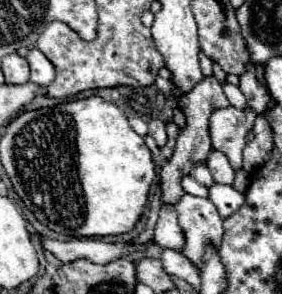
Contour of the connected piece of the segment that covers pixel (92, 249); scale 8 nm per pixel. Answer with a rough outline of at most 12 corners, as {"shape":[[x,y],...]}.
{"shape":[[40,236],[44,249],[62,263],[88,259],[108,263],[146,247],[96,239],[61,242]]}

